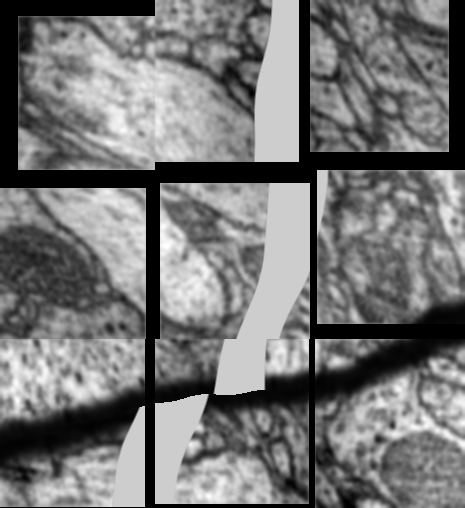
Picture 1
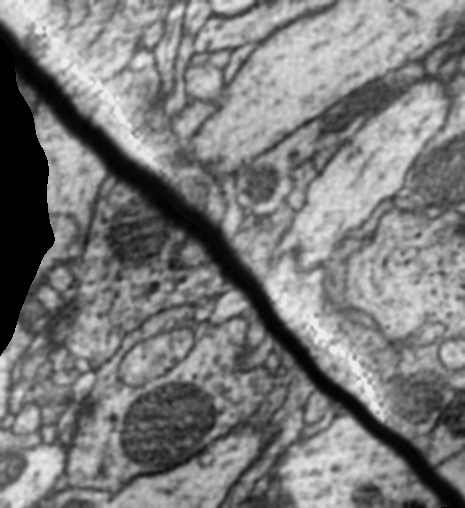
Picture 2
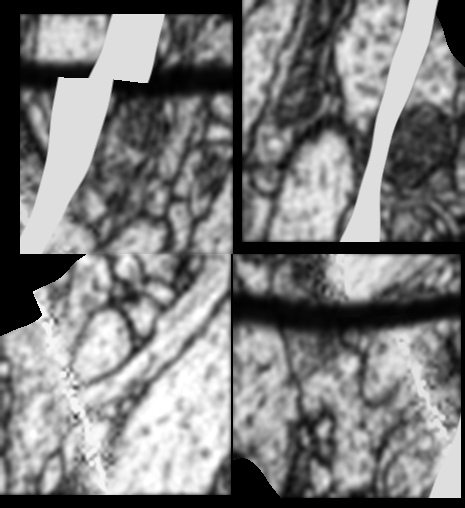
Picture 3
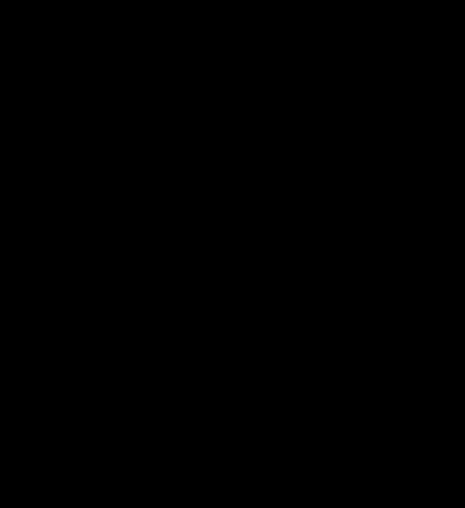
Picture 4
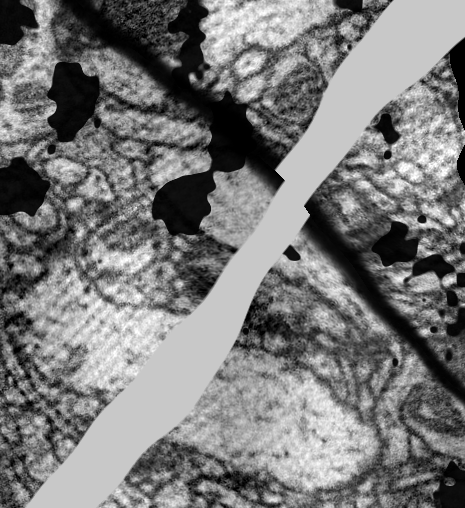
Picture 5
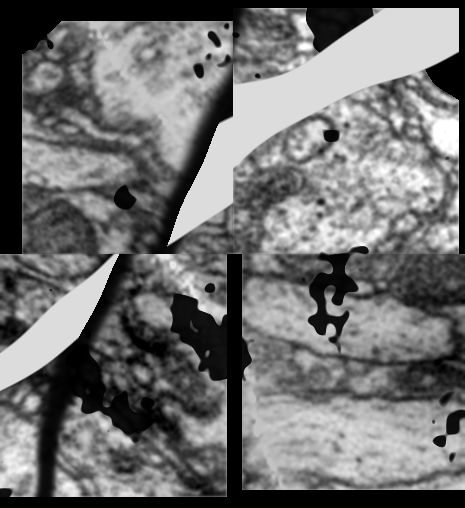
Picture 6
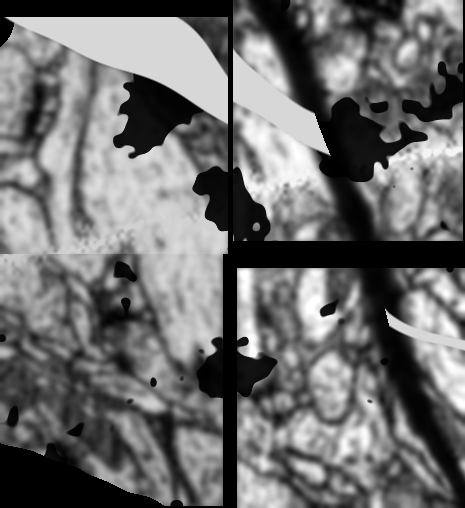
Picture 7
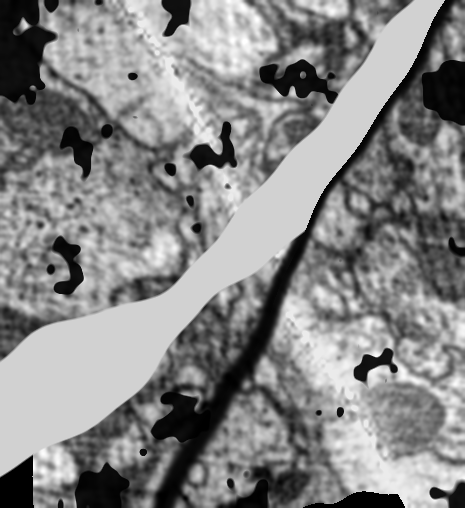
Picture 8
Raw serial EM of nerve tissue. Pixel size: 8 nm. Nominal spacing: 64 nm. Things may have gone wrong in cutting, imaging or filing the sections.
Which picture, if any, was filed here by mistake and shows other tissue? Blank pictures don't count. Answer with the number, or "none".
none

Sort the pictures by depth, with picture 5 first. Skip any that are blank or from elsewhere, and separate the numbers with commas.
5, 7, 3, 6, 2, 1, 8

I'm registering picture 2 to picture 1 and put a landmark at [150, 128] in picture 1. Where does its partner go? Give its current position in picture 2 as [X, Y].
[399, 24]

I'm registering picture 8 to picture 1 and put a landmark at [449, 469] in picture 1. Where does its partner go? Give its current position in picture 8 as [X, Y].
[417, 408]

